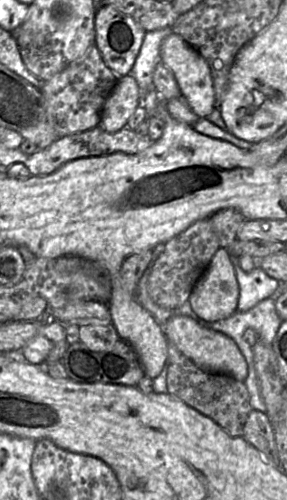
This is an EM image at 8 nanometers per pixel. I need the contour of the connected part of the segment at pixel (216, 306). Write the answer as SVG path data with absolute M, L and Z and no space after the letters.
M226 247L219 248L203 275L195 284L188 302L195 314L208 322L215 322L230 317L237 311L239 285L231 255Z

